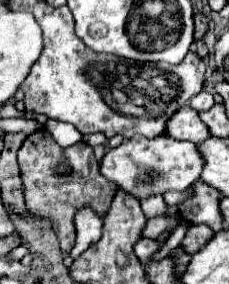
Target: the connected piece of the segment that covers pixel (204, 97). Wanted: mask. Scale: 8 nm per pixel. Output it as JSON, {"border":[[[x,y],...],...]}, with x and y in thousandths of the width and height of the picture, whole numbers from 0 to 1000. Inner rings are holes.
{"border":[[[878,320],[869,335],[852,335],[825,363],[852,391],[913,391],[913,377],[930,370],[930,335],[904,320]]]}

